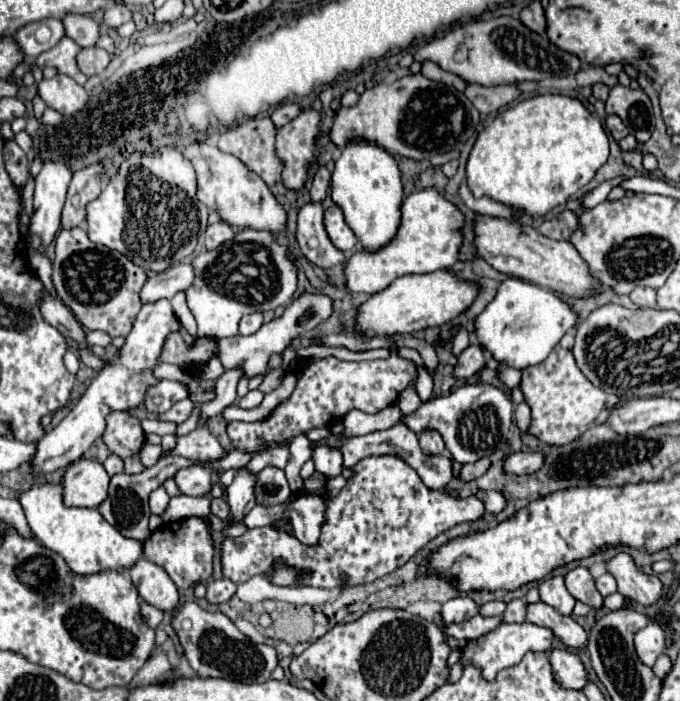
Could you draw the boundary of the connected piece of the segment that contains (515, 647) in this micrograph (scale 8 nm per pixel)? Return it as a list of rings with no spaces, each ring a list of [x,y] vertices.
[[[502,623],[498,629],[482,635],[480,639],[468,641],[468,645],[462,649],[462,663],[474,663],[482,669],[482,677],[492,681],[500,669],[516,665],[528,651],[548,651],[556,635],[552,629],[544,629],[540,625],[532,623]]]

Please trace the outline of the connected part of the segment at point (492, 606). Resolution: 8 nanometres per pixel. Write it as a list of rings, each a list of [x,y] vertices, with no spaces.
[[[490,601],[480,609],[480,615],[482,617],[494,617],[494,615],[500,615],[504,609],[506,609],[504,601]]]

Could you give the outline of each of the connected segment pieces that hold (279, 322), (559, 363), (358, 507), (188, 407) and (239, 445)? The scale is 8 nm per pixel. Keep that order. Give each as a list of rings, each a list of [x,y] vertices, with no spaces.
[[[304,291],[302,295],[294,297],[290,301],[290,305],[284,309],[284,313],[276,319],[272,319],[270,323],[264,323],[256,333],[248,335],[248,337],[242,337],[242,335],[236,335],[236,337],[228,337],[228,339],[220,339],[218,341],[218,359],[222,361],[224,367],[244,367],[244,375],[248,377],[254,377],[258,373],[268,373],[268,359],[272,353],[282,353],[292,339],[296,337],[302,337],[304,333],[308,331],[314,331],[316,327],[320,327],[322,323],[326,323],[332,315],[332,299],[328,295],[322,295],[322,293],[308,293]]]
[[[556,345],[542,363],[526,367],[522,371],[520,389],[532,409],[530,435],[538,437],[546,445],[572,443],[586,429],[606,423],[612,407],[620,401],[616,395],[604,393],[602,389],[594,387],[576,367],[572,351],[562,349],[560,345]]]
[[[378,455],[378,457],[366,457],[362,459],[354,469],[354,477],[348,479],[346,487],[340,491],[340,495],[328,499],[326,507],[326,519],[322,527],[322,535],[318,545],[308,547],[302,545],[294,535],[276,531],[274,527],[258,527],[248,529],[242,537],[228,537],[222,543],[222,571],[224,577],[230,581],[244,583],[254,575],[266,575],[270,577],[272,565],[278,559],[284,559],[288,565],[294,565],[298,571],[310,571],[310,575],[304,575],[300,579],[300,585],[310,587],[322,587],[322,589],[336,589],[340,587],[340,577],[346,575],[350,587],[372,583],[378,577],[384,577],[392,571],[396,571],[400,565],[404,565],[410,557],[416,555],[418,549],[426,547],[434,537],[444,533],[446,529],[464,523],[464,521],[476,521],[484,515],[484,503],[478,497],[466,497],[466,499],[454,499],[446,495],[444,491],[432,491],[428,489],[418,473],[404,463],[396,455]]]
[[[182,399],[182,401],[178,401],[176,405],[172,405],[166,413],[162,413],[160,419],[162,419],[162,421],[172,421],[172,423],[182,423],[182,421],[186,421],[186,419],[190,417],[190,413],[192,413],[194,407],[196,407],[194,401]]]
[[[390,349],[386,359],[374,361],[340,361],[336,357],[322,357],[300,361],[296,369],[298,381],[290,397],[280,401],[280,405],[264,419],[254,423],[232,421],[226,427],[228,437],[232,439],[232,447],[254,453],[264,449],[264,445],[288,445],[292,437],[306,435],[310,429],[328,427],[332,421],[342,421],[352,409],[364,413],[378,413],[380,409],[394,405],[398,395],[418,377],[416,365]]]

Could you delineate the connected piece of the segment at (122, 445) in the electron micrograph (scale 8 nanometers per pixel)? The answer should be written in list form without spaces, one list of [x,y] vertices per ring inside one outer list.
[[[116,411],[106,417],[102,441],[114,455],[126,459],[142,449],[146,435],[130,411]]]

